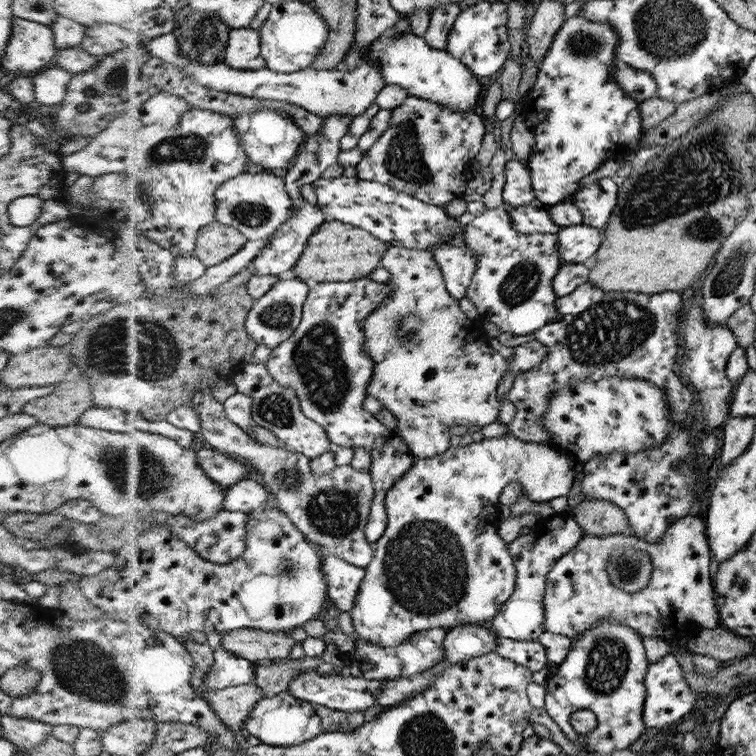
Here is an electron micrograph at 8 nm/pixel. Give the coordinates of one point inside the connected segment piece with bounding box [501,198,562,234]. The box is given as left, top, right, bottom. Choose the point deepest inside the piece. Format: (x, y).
(534, 217)

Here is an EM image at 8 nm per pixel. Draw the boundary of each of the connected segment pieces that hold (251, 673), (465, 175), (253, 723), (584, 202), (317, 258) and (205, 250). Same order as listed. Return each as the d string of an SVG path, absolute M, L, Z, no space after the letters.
M224 648L216 650L215 655L216 662L211 674L204 676L205 687L224 690L257 680L258 663L256 661L239 657Z
M409 94L399 107L392 110L389 127L357 166L358 176L364 180L387 184L390 188L412 195L426 204L442 207L454 198L462 198L468 180L474 175L474 172L470 172L470 160L476 158L476 154L480 152L484 134L484 122L478 114L474 116L474 110L453 111L436 101Z
M290 690L275 697L265 696L250 715L244 730L246 734L252 734L262 742L278 747L295 747L325 733L316 704L297 697Z
M613 176L581 186L571 198L583 214L581 223L604 229L618 206L618 192L619 180Z
M328 220L310 237L307 249L292 274L312 285L361 280L380 266L389 246L373 232L341 220Z
M216 220L201 231L195 254L209 267L213 267L236 256L249 241L239 228Z

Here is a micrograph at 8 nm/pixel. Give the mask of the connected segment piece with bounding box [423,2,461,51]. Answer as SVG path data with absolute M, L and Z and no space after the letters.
M456 2L438 5L429 16L428 31L424 34L424 41L432 48L446 50L448 34L460 12L461 9Z

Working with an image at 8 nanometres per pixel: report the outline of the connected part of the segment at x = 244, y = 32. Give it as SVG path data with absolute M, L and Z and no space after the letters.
M234 29L227 48L227 64L236 69L250 71L267 68L267 60L263 55L261 30Z

